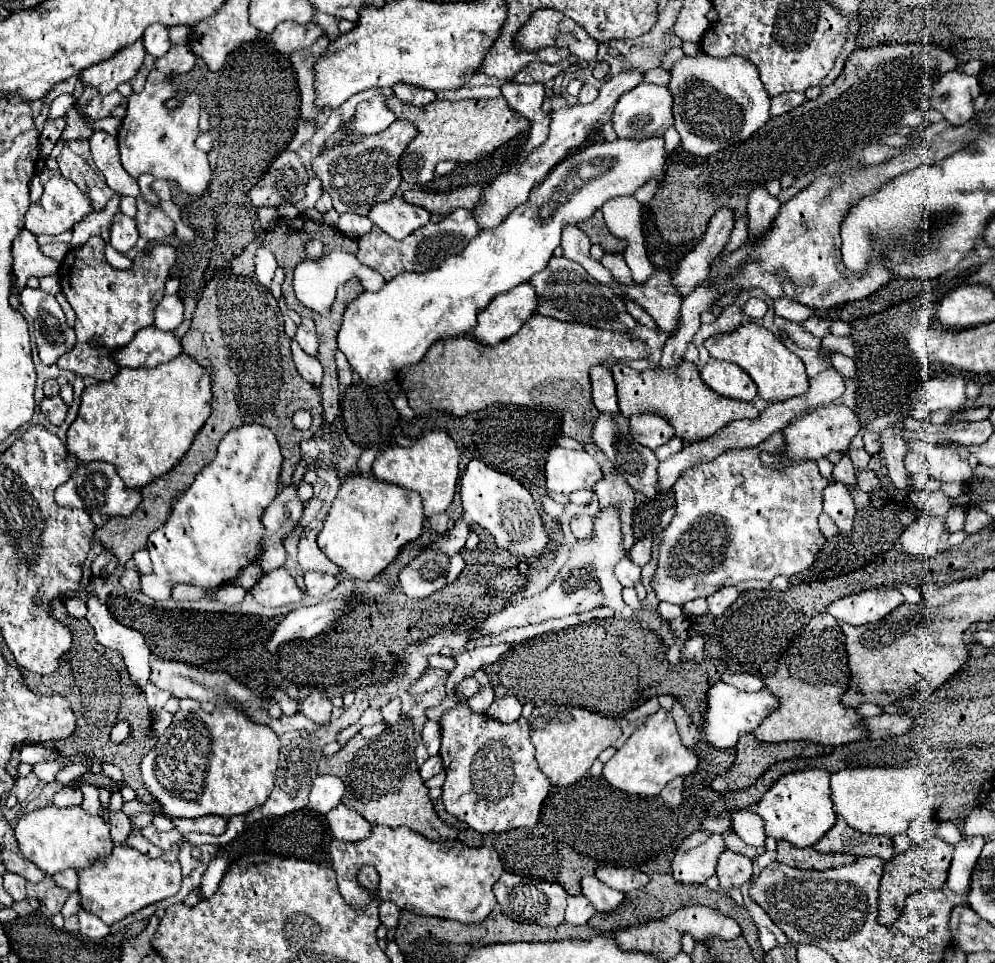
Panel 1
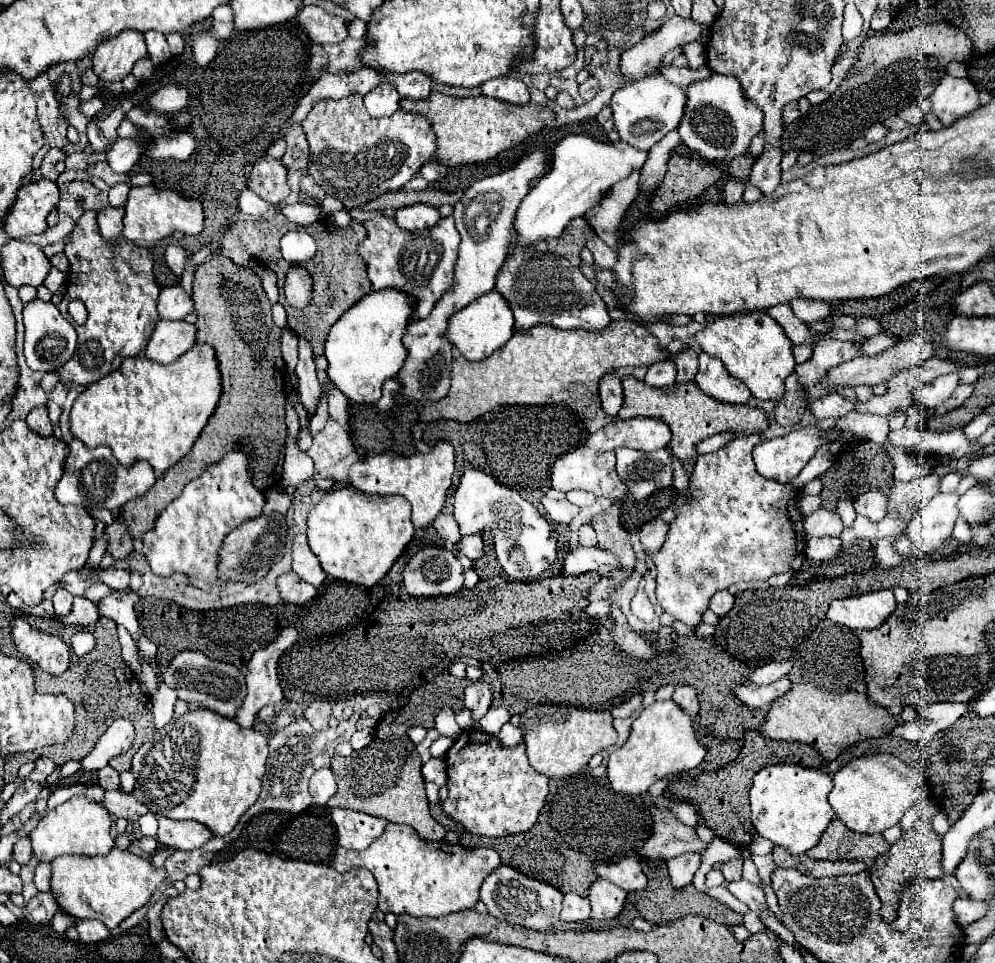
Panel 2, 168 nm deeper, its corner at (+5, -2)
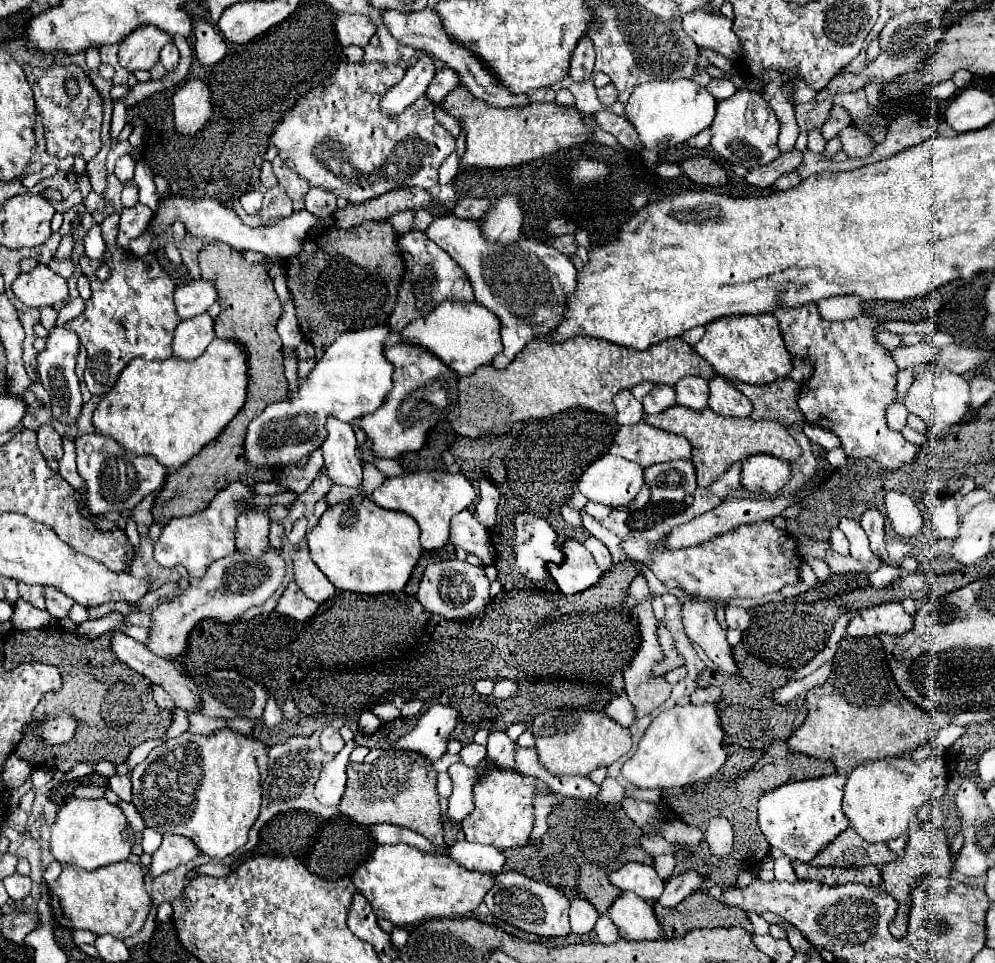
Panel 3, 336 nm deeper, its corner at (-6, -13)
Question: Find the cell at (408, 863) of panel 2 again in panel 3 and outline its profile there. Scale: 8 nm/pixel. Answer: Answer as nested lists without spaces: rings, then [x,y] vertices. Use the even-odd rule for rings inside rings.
[[[406,843],[378,847],[352,875],[356,889],[370,901],[376,917],[384,917],[394,925],[434,917],[464,917],[478,909],[494,879],[492,873],[468,871],[456,865],[448,855],[430,855]]]

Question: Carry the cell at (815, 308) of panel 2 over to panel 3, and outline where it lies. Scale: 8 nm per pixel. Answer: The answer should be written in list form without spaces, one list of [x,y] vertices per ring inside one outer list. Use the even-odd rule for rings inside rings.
[[[832,297],[832,299],[818,301],[816,307],[820,309],[818,313],[826,321],[848,321],[862,313],[860,297]]]

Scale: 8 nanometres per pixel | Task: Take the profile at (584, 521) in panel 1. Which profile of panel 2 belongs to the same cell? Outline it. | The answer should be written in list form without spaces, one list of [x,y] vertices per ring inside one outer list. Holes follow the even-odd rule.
[[[583,526],[579,530],[579,544],[581,546],[597,546],[597,536],[591,526]]]

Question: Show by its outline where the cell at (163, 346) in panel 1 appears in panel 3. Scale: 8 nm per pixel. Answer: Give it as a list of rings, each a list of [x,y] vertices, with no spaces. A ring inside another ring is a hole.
[[[208,313],[192,317],[192,321],[180,321],[174,331],[172,357],[180,361],[194,361],[206,351],[212,339],[214,339],[214,321],[210,319]]]

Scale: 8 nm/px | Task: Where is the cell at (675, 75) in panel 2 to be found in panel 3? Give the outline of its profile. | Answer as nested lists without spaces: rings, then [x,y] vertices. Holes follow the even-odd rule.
[[[712,79],[708,85],[706,85],[708,93],[712,93],[712,97],[716,101],[722,101],[722,99],[728,99],[736,93],[736,85],[730,81],[730,79]]]

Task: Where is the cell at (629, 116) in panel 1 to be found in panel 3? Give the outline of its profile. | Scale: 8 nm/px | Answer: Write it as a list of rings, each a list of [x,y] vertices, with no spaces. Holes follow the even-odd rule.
[[[690,79],[680,81],[650,81],[638,85],[628,103],[626,117],[638,131],[638,139],[644,149],[640,151],[666,151],[672,149],[686,139],[698,135],[702,129],[710,127],[712,117],[716,113],[716,99],[700,85]]]

